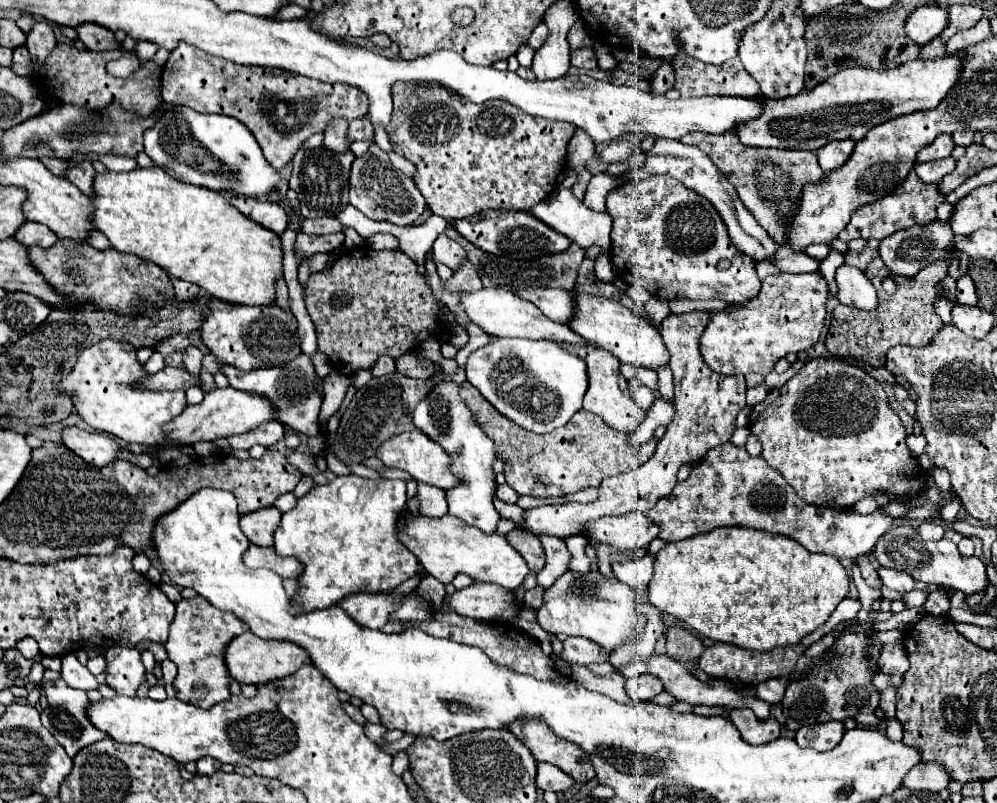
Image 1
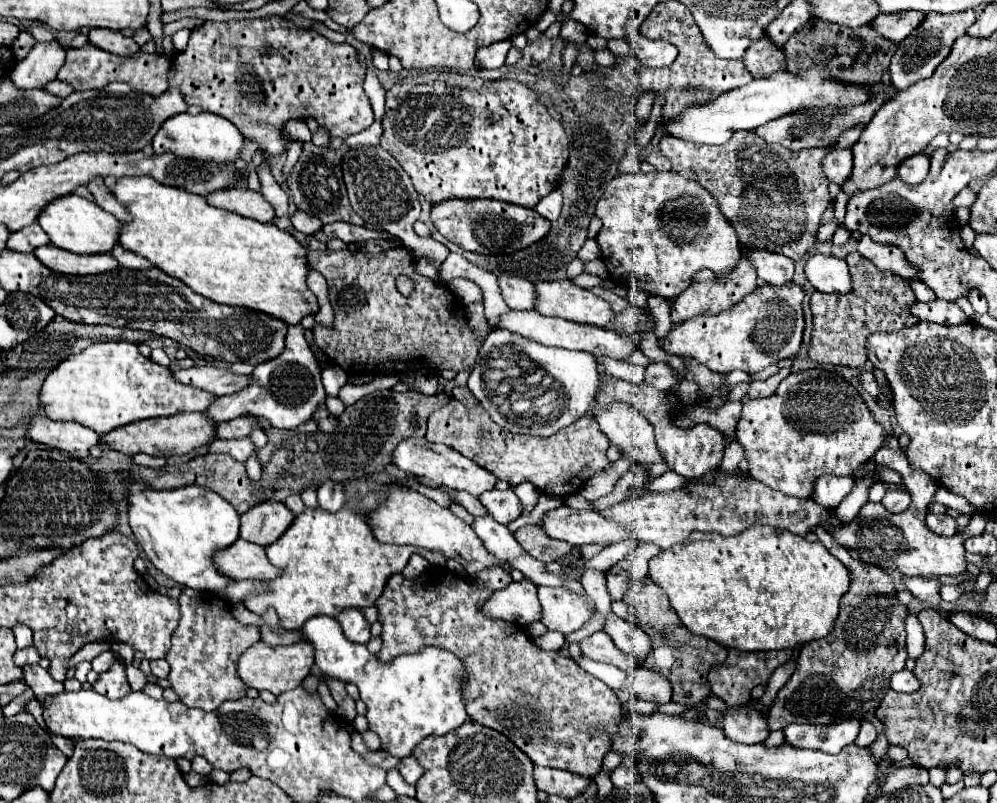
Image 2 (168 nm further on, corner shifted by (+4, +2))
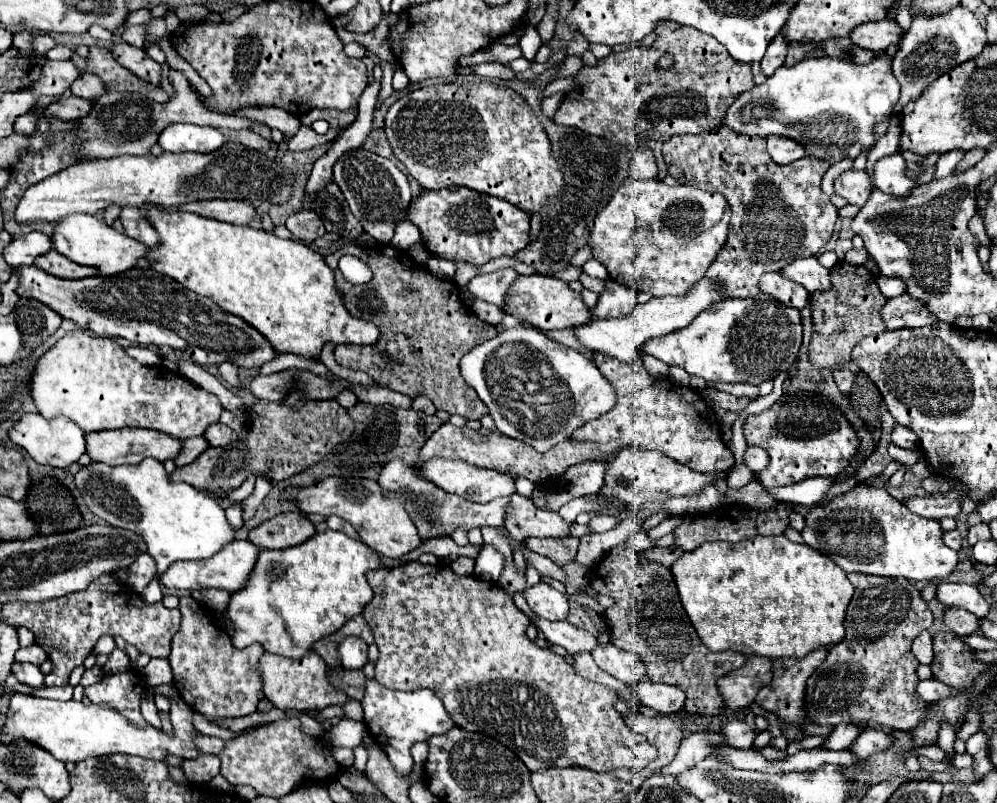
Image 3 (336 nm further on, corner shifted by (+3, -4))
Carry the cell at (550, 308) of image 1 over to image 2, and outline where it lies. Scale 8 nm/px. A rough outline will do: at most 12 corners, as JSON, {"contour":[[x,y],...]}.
{"contour":[[498,278],[504,302],[516,310],[536,306],[534,284],[526,278]]}

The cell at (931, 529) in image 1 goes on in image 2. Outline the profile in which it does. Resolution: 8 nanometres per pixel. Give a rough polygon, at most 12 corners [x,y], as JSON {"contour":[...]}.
{"contour":[[950,514],[926,516],[926,526],[938,536],[956,534],[956,520]]}

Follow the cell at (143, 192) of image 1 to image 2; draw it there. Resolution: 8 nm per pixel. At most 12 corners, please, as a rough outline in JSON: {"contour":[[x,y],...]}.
{"contour":[[124,176],[120,244],[194,292],[298,324],[300,242]]}

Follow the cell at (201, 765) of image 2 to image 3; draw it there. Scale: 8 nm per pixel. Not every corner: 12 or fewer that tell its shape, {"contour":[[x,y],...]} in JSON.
{"contour":[[215,754],[183,760],[189,782],[207,784],[221,772]]}

